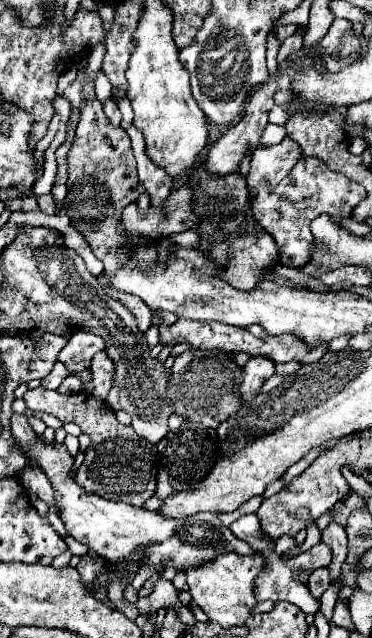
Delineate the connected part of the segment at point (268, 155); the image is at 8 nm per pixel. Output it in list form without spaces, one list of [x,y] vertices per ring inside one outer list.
[[[288,136],[276,146],[256,148],[250,162],[250,172],[246,176],[252,196],[256,196],[260,182],[268,182],[268,186],[274,188],[300,158],[300,146]]]

